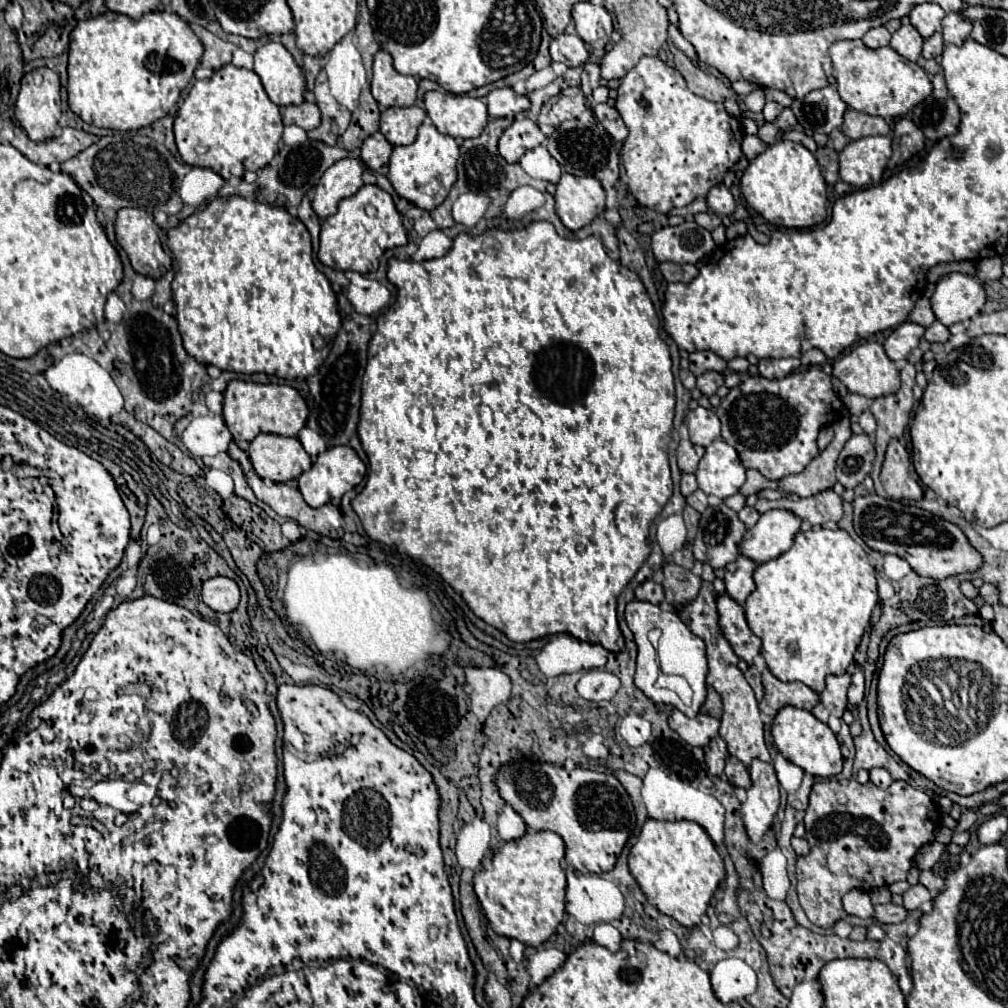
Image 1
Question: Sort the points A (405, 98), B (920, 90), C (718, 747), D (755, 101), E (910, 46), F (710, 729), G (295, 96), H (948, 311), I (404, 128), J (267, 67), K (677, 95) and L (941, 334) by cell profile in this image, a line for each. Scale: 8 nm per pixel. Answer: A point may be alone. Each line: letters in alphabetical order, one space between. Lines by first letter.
A
B
C
D
E
F
G J
H
I
K
L

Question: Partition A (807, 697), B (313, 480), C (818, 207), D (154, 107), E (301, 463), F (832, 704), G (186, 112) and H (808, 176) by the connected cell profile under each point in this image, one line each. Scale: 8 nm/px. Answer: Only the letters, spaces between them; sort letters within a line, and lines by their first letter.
A
B
C H
D
E
F
G

